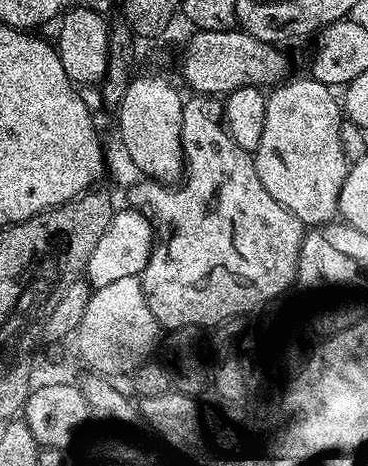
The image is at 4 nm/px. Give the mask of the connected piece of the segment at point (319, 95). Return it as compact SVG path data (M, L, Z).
M310 75L304 77L293 76L291 79L285 79L275 86L267 94L268 102L266 103L266 123L262 127L262 143L258 143L258 147L254 150L254 160L256 162L256 170L258 171L258 179L262 179L262 187L266 187L266 191L270 191L270 195L274 195L274 199L278 199L278 203L282 203L282 207L286 207L291 213L301 221L303 217L321 217L325 223L331 222L337 216L340 207L340 192L342 191L342 183L348 174L349 160L344 154L342 147L342 135L340 134L340 123L342 120L342 105L334 94L333 86L323 85L320 81L316 81Z

